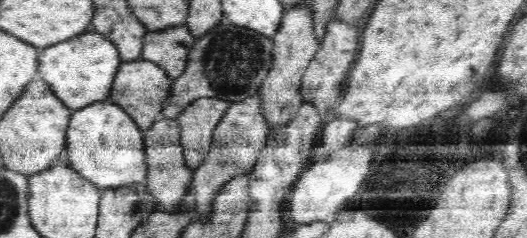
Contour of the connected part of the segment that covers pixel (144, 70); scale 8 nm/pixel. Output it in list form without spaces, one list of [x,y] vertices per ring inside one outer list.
[[[132,60],[123,62],[112,86],[110,101],[122,106],[134,118],[134,121],[144,131],[161,118],[171,95],[175,78],[170,76],[160,65],[146,60]]]

